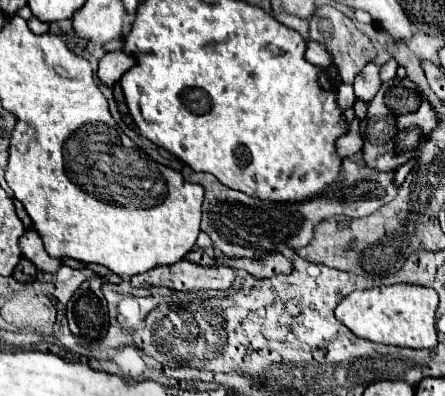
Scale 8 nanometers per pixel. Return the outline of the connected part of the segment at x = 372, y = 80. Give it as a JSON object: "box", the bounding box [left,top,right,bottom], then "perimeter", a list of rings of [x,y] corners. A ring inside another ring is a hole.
{"box":[353,63,381,103],"perimeter":[[[367,63],[365,69],[355,77],[353,87],[355,87],[355,95],[357,95],[357,99],[369,103],[369,101],[375,97],[375,93],[379,91],[379,87],[381,87],[379,67],[377,67],[375,63]]]}

